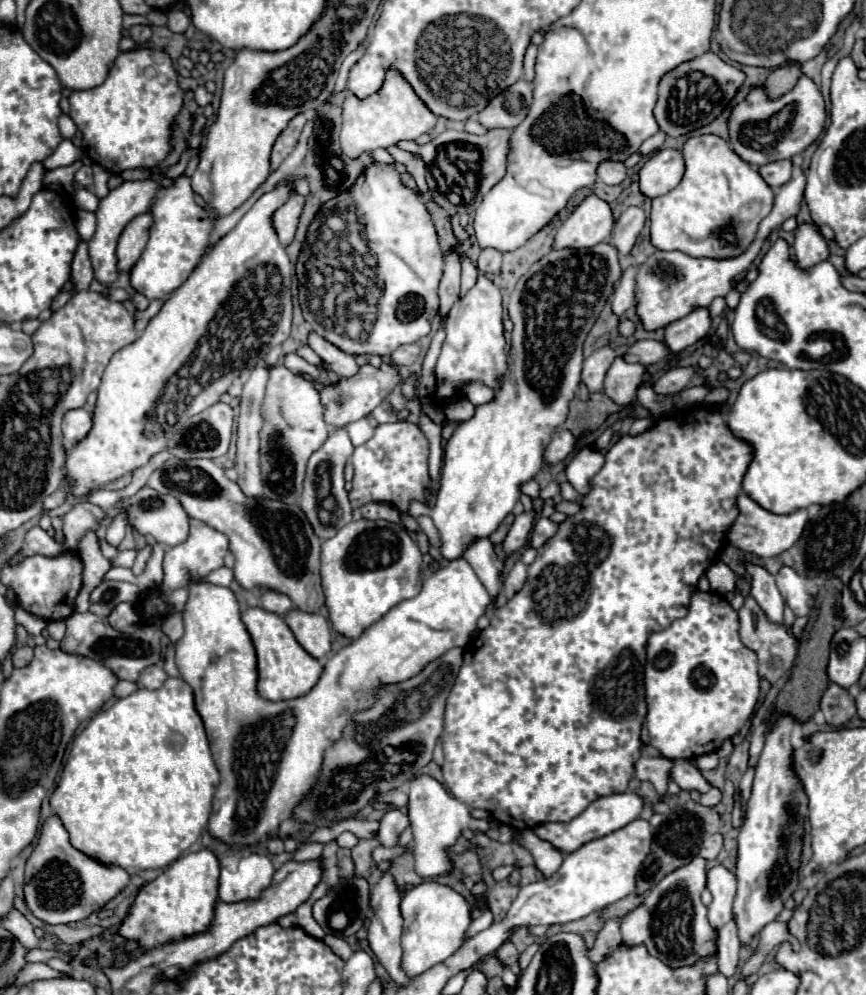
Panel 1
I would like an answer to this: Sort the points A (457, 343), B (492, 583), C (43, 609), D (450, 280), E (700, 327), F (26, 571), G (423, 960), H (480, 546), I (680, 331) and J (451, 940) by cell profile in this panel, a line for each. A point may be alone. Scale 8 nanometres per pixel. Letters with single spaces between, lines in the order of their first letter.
A
B H
C F
D
E I
G J

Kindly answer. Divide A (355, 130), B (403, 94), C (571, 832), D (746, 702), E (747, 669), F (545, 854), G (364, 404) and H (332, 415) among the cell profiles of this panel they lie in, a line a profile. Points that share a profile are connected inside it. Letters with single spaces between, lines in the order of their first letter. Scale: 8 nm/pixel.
A B
C
D E
F
G H

